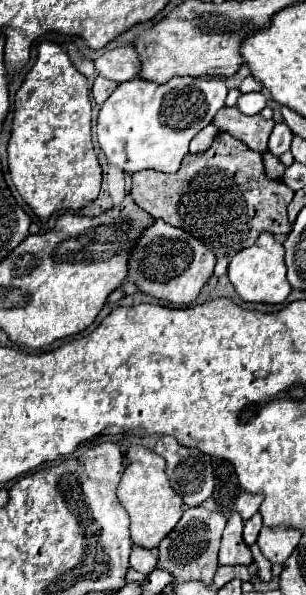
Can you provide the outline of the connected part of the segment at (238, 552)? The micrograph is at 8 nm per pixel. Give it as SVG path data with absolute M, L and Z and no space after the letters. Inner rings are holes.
M237 512L231 514L227 528L223 532L223 542L221 542L221 550L219 550L219 564L251 564L253 562L253 554L249 550L249 546L243 542L243 520Z

